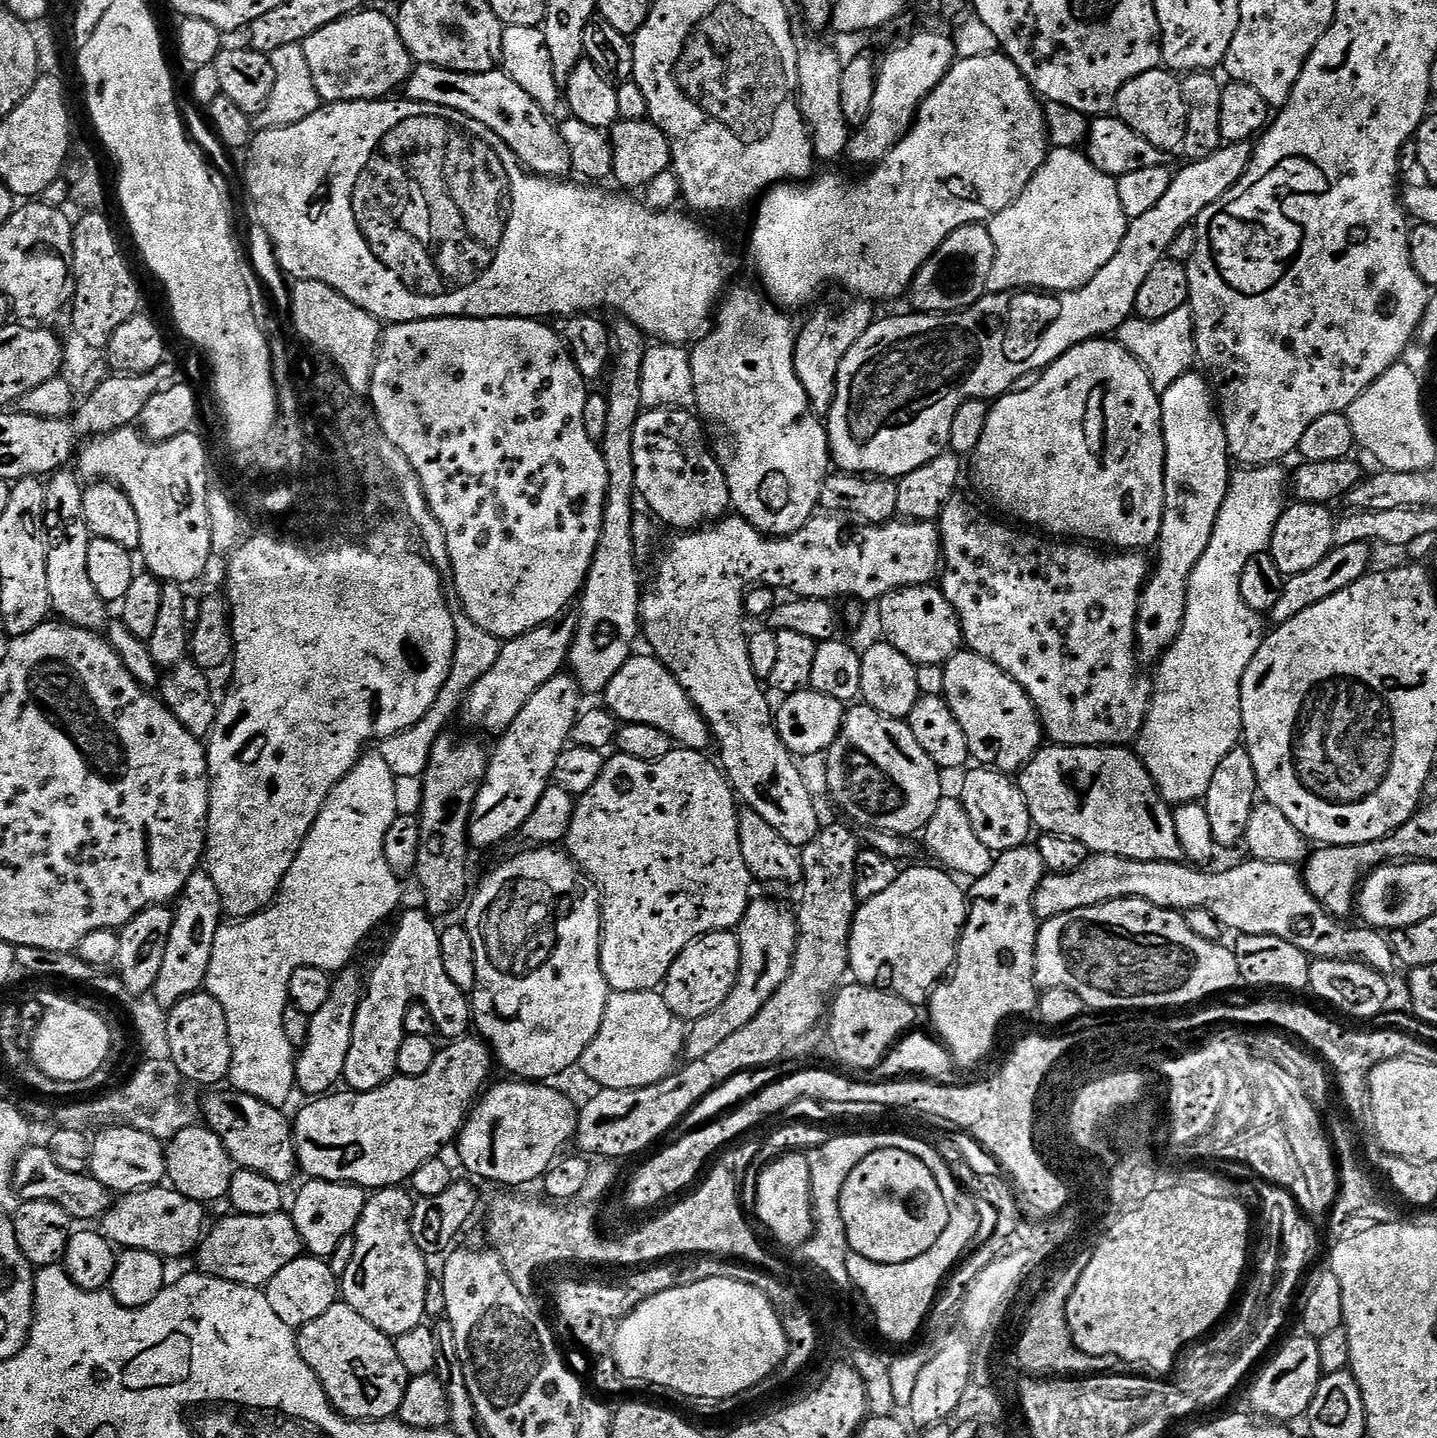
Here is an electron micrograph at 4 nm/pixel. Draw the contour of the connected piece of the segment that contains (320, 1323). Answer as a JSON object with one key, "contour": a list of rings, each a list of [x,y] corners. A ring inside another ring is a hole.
{"contour":[[[338,1302],[296,1332],[300,1357],[322,1382],[328,1401],[348,1420],[391,1420],[402,1406],[409,1374],[398,1358],[393,1337],[370,1326],[358,1310]]]}

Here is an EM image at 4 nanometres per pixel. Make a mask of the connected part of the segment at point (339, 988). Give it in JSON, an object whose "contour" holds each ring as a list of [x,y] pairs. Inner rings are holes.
{"contour":[[[356,966],[343,968],[332,981],[330,998],[326,998],[326,1003],[318,1009],[318,1014],[309,1019],[308,1037],[296,1058],[296,1087],[301,1093],[305,1092],[305,1097],[319,1098],[331,1093],[341,1083],[346,1054],[350,1054],[354,1018],[358,1014],[360,998],[364,995],[364,985],[362,972],[360,976]]]}

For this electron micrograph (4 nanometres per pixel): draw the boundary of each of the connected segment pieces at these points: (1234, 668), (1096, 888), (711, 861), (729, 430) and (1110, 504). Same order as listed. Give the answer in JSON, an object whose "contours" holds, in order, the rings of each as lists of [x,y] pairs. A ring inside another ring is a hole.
{"contours":[[[[1266,464],[1244,466],[1236,470],[1240,472],[1231,473],[1228,493],[1222,502],[1210,546],[1206,546],[1206,554],[1198,558],[1198,566],[1194,566],[1190,574],[1186,618],[1182,622],[1182,630],[1176,641],[1160,657],[1155,669],[1157,672],[1152,684],[1152,704],[1134,748],[1144,763],[1144,769],[1156,783],[1160,796],[1169,806],[1203,801],[1208,794],[1210,778],[1214,778],[1214,770],[1218,770],[1218,762],[1222,762],[1222,758],[1226,758],[1226,754],[1230,754],[1230,750],[1241,743],[1244,723],[1240,687],[1250,662],[1254,662],[1254,654],[1258,654],[1260,643],[1264,641],[1266,627],[1260,621],[1263,620],[1261,613],[1250,610],[1250,606],[1242,602],[1240,583],[1246,562],[1250,562],[1250,558],[1260,552],[1268,552],[1274,526],[1284,513],[1286,472],[1284,476],[1282,469],[1275,464]]],[[[1089,855],[1088,860],[1078,870],[1070,870],[1070,874],[1046,874],[1034,894],[1034,910],[1037,921],[1058,918],[1058,914],[1070,914],[1070,910],[1082,910],[1090,906],[1098,906],[1115,900],[1148,900],[1159,908],[1170,908],[1174,912],[1186,913],[1195,908],[1206,910],[1218,918],[1225,929],[1245,936],[1277,936],[1302,950],[1310,958],[1318,960],[1358,960],[1369,964],[1375,972],[1388,974],[1398,961],[1392,948],[1388,945],[1388,937],[1383,931],[1367,926],[1351,928],[1348,922],[1341,922],[1337,917],[1319,904],[1304,885],[1301,869],[1295,864],[1275,864],[1265,860],[1245,859],[1245,864],[1236,864],[1225,872],[1210,872],[1184,862],[1167,860],[1166,862],[1138,862],[1130,858],[1117,856]]],[[[679,746],[673,747],[672,752],[658,762],[642,762],[638,758],[619,754],[609,755],[598,782],[594,782],[594,786],[590,786],[590,790],[586,790],[586,794],[576,800],[574,818],[566,837],[566,851],[587,872],[588,879],[595,884],[600,894],[600,965],[612,992],[650,992],[659,989],[668,976],[670,966],[674,966],[678,954],[682,954],[690,942],[705,936],[707,932],[739,929],[746,914],[753,895],[754,881],[742,854],[742,842],[738,838],[738,797],[728,783],[728,777],[706,757],[704,752]]],[[[736,288],[731,292],[732,289],[723,297],[722,307],[715,313],[714,327],[695,341],[694,347],[691,349],[694,394],[696,395],[694,408],[706,429],[710,447],[716,453],[720,469],[724,471],[724,477],[728,480],[728,489],[732,499],[731,507],[734,509],[735,515],[741,516],[743,520],[753,524],[765,536],[789,536],[802,530],[802,526],[806,526],[806,522],[817,515],[824,479],[830,475],[828,430],[825,421],[817,416],[816,411],[810,406],[810,402],[806,398],[806,390],[802,390],[802,382],[798,382],[798,374],[794,370],[797,329],[792,328],[792,320],[788,317],[791,315],[773,304],[763,291],[755,292],[752,288]]],[[[1097,338],[1074,346],[1069,352],[1059,356],[1032,382],[1029,388],[1021,387],[999,397],[988,409],[986,430],[982,430],[982,442],[978,442],[974,453],[976,480],[984,487],[985,494],[998,507],[1013,512],[1018,519],[1025,520],[1028,524],[1033,524],[1028,526],[1033,529],[1041,528],[1036,529],[1041,533],[1053,532],[1056,535],[1053,537],[1056,538],[1075,538],[1080,542],[1101,540],[1104,544],[1113,544],[1116,547],[1113,549],[1116,550],[1151,549],[1160,539],[1164,517],[1164,427],[1160,421],[1160,396],[1150,382],[1144,367],[1115,339]]]]}

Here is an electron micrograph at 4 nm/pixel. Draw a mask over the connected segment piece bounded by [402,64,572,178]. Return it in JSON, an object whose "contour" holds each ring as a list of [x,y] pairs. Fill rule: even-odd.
{"contour":[[[416,64],[412,73],[404,81],[402,92],[407,99],[419,104],[458,110],[462,114],[474,118],[474,122],[482,122],[482,126],[486,126],[486,130],[494,130],[494,134],[498,134],[498,138],[502,138],[502,142],[506,142],[506,146],[510,146],[512,153],[518,157],[529,173],[549,178],[564,178],[572,172],[572,159],[562,142],[559,127],[554,120],[552,124],[553,117],[544,112],[542,106],[538,106],[538,102],[534,102],[534,98],[530,98],[530,94],[526,94],[526,90],[522,90],[522,86],[518,86],[518,82],[514,82],[514,78],[510,78],[502,70],[466,74],[429,64]]]}

